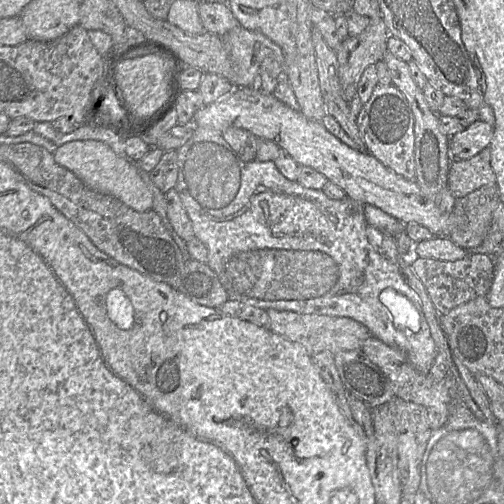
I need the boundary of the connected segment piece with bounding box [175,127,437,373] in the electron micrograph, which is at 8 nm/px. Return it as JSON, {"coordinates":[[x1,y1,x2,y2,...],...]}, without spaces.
{"coordinates":[[195,127,192,137,176,150,178,156,178,180,175,185,182,204,192,223,195,237,208,249,206,264,216,273,220,283,227,292,229,300,236,300,264,310,292,311,300,314,317,314,337,317,348,317,363,324,385,344,405,353,412,366,421,373,432,368,437,357,437,349,425,319,420,300,416,292,405,282,397,266,384,258,368,242,366,235,367,222,364,215,364,204,345,196,335,200,327,197,322,190,306,188,297,181,285,178,273,161,243,161,220,132,210,128]]}

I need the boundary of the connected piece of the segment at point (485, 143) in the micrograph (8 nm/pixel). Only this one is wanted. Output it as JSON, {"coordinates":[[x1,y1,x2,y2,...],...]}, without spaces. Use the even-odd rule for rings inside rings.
{"coordinates":[[477,120,470,126,463,128,449,138,449,149,452,159,469,159,484,148,490,146,493,138,494,126]]}

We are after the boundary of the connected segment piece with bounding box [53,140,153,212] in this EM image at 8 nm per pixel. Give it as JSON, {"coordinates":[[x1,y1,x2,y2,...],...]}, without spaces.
{"coordinates":[[97,140,69,141,58,146,53,155,59,165,75,174,91,190,112,196,138,212,152,208,149,172,142,170,136,160,117,155,107,144]]}

